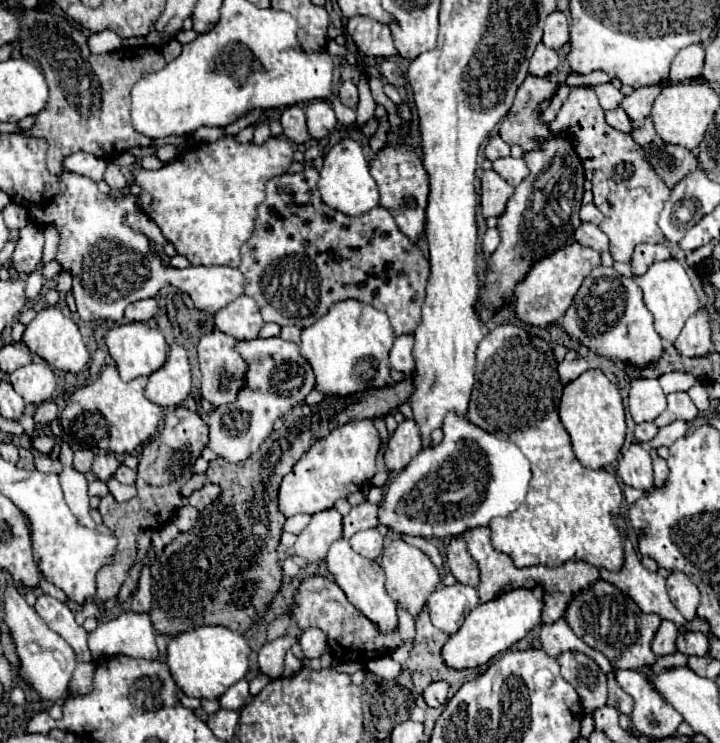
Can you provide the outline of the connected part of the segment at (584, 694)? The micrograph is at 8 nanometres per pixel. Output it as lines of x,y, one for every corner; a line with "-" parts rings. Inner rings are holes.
561,652
555,660
561,666
561,676
579,692
585,712
607,704
607,676
595,660
581,652

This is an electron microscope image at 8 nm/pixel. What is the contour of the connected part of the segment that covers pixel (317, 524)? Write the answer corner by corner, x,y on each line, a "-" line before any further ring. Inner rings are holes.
335,508
313,514
309,526
297,536
293,552
307,564
325,560
329,546
341,538
341,520
343,516

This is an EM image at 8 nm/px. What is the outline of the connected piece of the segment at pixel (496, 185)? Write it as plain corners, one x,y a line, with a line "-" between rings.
483,170
481,174
481,214
485,218
499,216
507,200
511,198
513,186
507,184
495,170

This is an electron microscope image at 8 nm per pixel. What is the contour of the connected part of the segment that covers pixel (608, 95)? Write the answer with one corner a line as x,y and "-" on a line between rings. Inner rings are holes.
599,84
599,86
595,86
593,90
595,90
595,94
597,94
603,110
613,110
613,108
617,108
617,106
621,104
621,100
623,100
623,94
621,94
613,84

